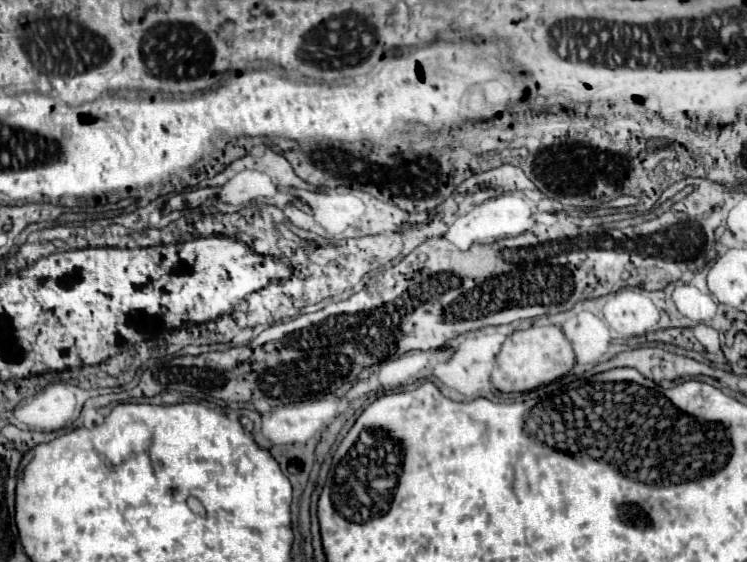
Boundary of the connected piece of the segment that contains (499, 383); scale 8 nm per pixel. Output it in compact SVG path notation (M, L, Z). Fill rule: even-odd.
M531 326L527 330L513 332L501 346L497 362L491 374L491 382L501 392L529 392L541 384L549 384L565 376L575 366L575 354L571 342L565 338L559 326Z

